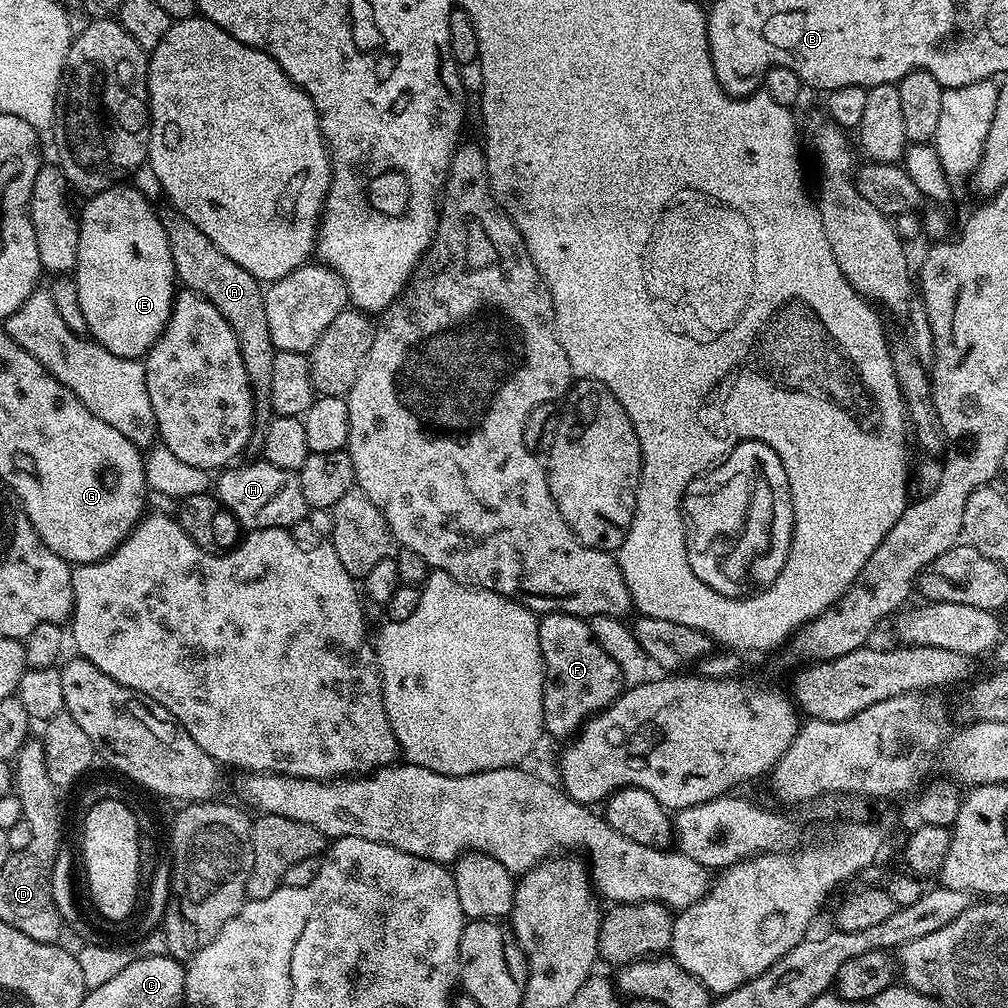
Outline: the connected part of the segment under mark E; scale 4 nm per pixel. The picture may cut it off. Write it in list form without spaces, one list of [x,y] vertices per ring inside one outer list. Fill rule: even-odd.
[[[117,186],[107,188],[98,193],[97,196],[87,197],[88,204],[83,209],[79,209],[80,233],[78,234],[78,262],[74,279],[78,286],[78,303],[82,305],[82,314],[86,317],[87,335],[96,343],[101,344],[110,354],[118,354],[118,358],[130,358],[131,360],[140,360],[144,358],[155,342],[162,335],[168,320],[171,318],[172,304],[175,302],[178,293],[178,281],[174,262],[170,258],[170,242],[166,242],[166,230],[160,221],[160,213],[154,207],[153,201],[144,197],[137,188],[133,186]]]

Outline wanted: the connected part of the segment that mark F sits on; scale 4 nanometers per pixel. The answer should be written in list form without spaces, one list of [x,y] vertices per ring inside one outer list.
[[[549,612],[539,617],[538,638],[544,659],[544,730],[550,737],[571,737],[580,731],[581,724],[604,708],[609,708],[622,691],[618,663],[602,650],[595,640],[587,619],[561,612]]]

